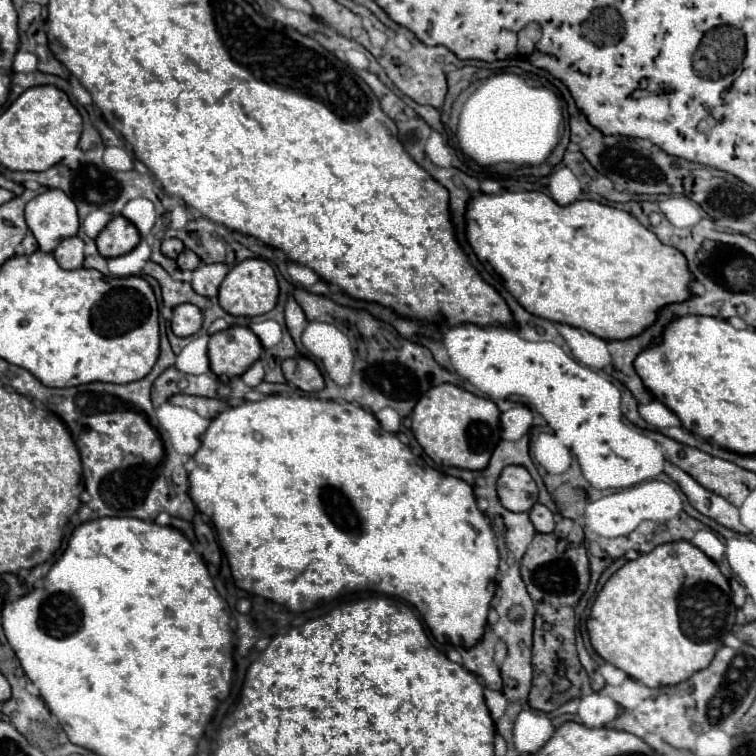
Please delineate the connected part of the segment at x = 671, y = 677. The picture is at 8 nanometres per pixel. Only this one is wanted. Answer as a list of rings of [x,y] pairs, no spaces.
[[[679,540],[661,544],[649,554],[641,554],[637,560],[621,566],[599,592],[587,620],[587,630],[591,626],[591,646],[605,662],[621,668],[627,676],[643,682],[645,686],[657,688],[685,682],[695,672],[707,668],[715,652],[723,646],[723,638],[733,628],[733,622],[735,606],[731,600],[729,580],[697,546]]]

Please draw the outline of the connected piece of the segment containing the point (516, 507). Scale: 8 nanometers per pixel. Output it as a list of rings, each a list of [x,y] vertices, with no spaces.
[[[505,466],[497,480],[497,496],[511,512],[527,512],[537,502],[537,486],[523,466]]]

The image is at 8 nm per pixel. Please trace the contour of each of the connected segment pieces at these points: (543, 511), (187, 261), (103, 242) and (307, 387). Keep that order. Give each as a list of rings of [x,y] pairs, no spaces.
[[[535,504],[529,510],[529,518],[531,518],[531,522],[533,522],[537,532],[553,532],[553,528],[555,528],[553,512],[547,506],[543,506],[543,504]]]
[[[183,250],[177,258],[177,266],[181,270],[195,270],[201,264],[201,258],[197,258],[197,254],[193,254],[191,250]]]
[[[115,216],[95,238],[99,254],[105,258],[115,258],[131,252],[139,244],[139,240],[139,230],[123,216]]]
[[[295,356],[295,358],[287,358],[281,364],[283,368],[283,376],[287,382],[295,384],[299,390],[303,392],[319,392],[323,390],[325,382],[321,372],[317,370],[317,366],[305,358],[305,356]]]

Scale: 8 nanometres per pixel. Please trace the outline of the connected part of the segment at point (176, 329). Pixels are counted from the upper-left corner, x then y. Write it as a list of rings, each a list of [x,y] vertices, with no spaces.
[[[181,304],[173,308],[173,318],[171,318],[171,330],[175,336],[193,336],[199,332],[203,322],[201,310],[193,304]]]

